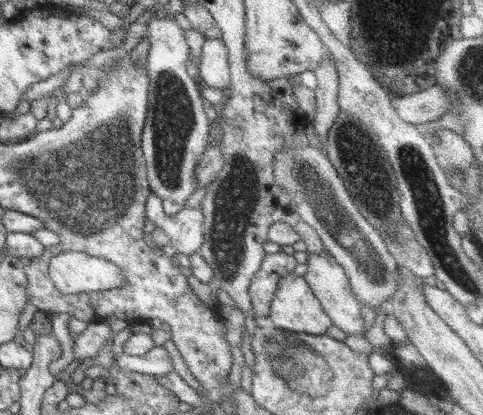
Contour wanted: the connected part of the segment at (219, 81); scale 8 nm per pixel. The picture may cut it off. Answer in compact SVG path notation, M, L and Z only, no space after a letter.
M206 39L198 57L197 82L200 87L224 90L229 85L227 49L221 39Z

